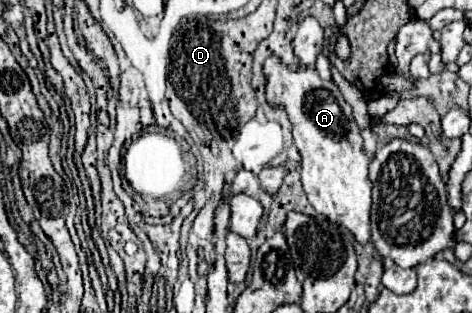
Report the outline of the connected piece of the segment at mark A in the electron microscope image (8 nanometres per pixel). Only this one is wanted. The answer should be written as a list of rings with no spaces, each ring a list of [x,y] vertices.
[[[267,58],[267,100],[281,104],[293,124],[293,140],[301,154],[301,182],[311,206],[330,223],[345,226],[359,244],[371,240],[369,212],[371,212],[371,158],[363,150],[361,130],[353,118],[351,106],[345,102],[337,84],[319,78],[317,70],[301,68],[291,72],[279,58]]]

